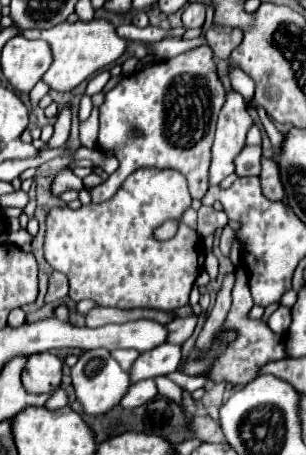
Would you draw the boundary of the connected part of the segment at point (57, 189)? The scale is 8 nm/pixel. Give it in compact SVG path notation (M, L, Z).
M64 167L64 169L60 169L60 171L56 173L56 177L54 177L54 181L52 181L52 195L54 195L54 197L60 197L64 191L70 191L70 189L82 191L82 189L84 189L84 183L82 183L80 177L74 175L72 167Z

